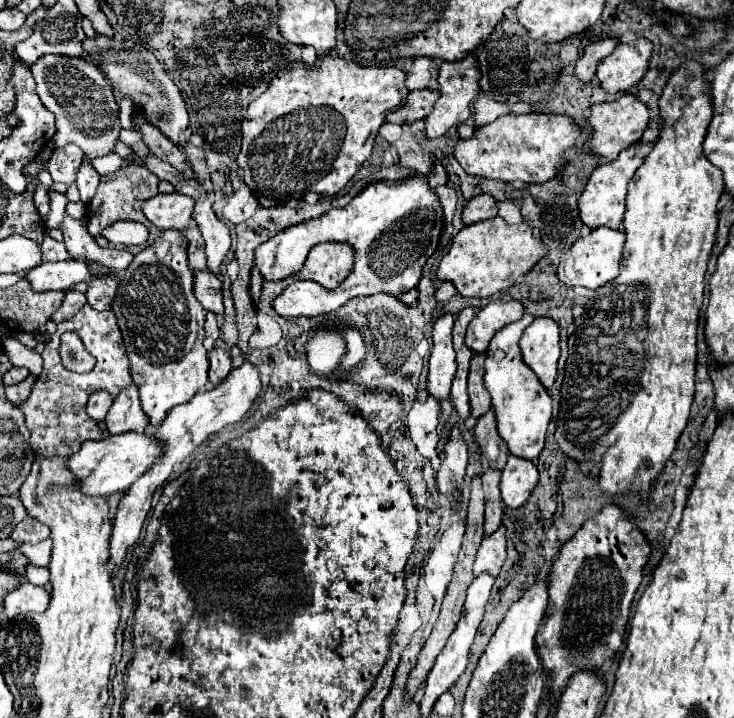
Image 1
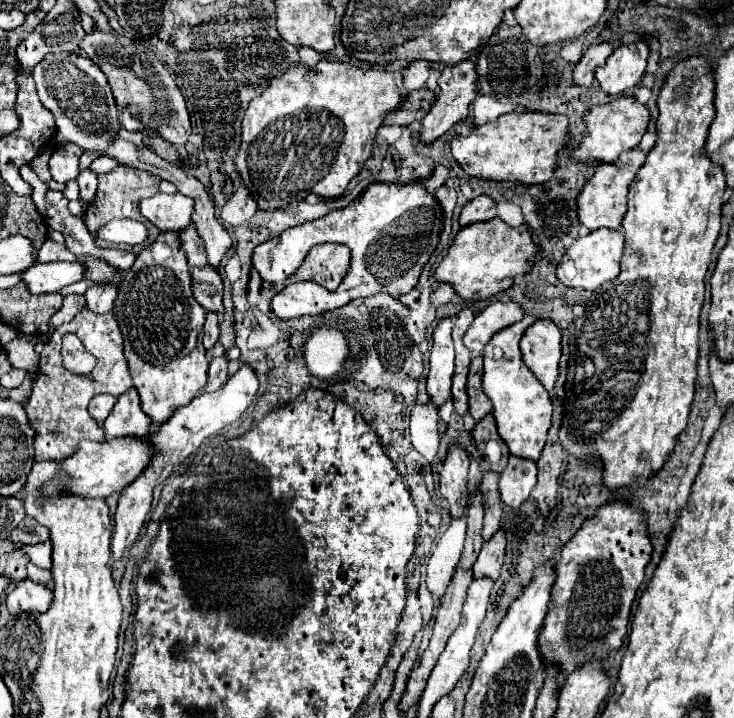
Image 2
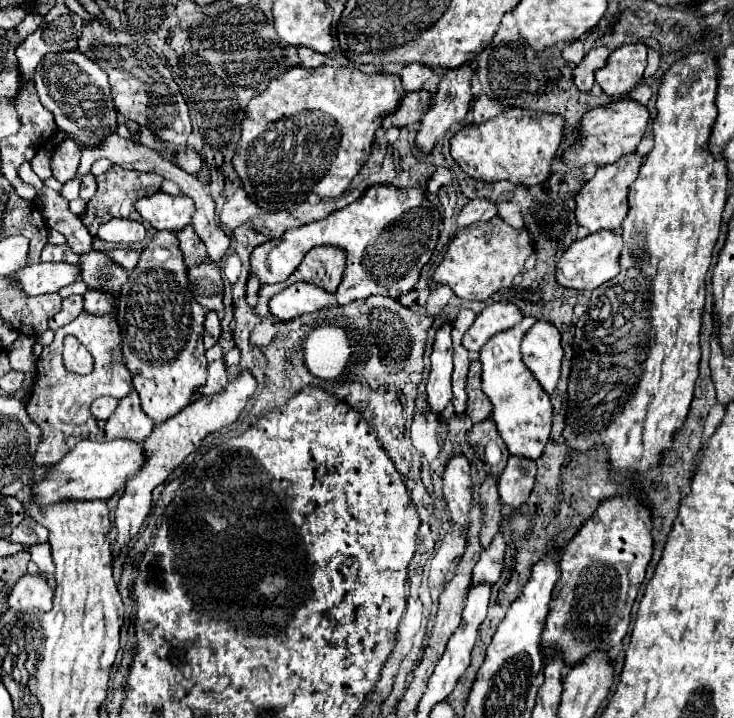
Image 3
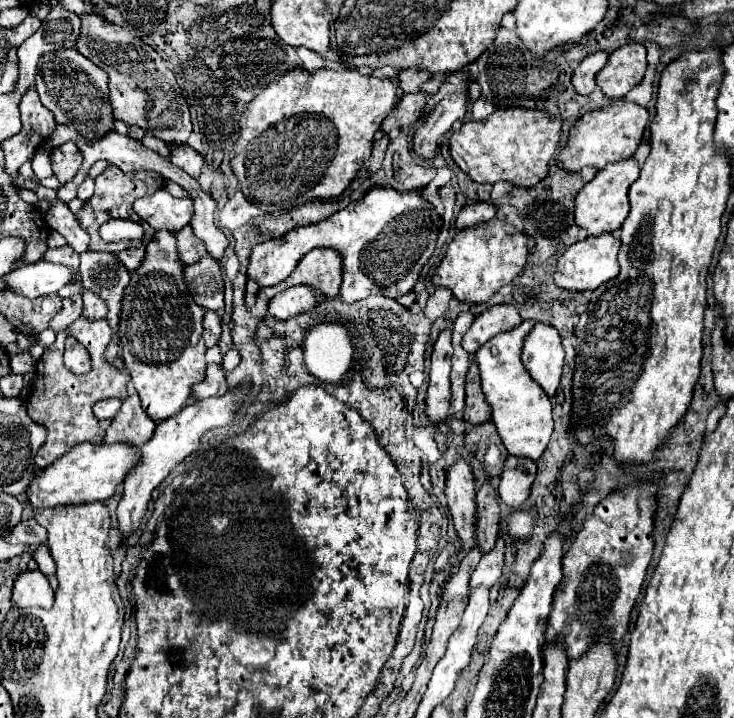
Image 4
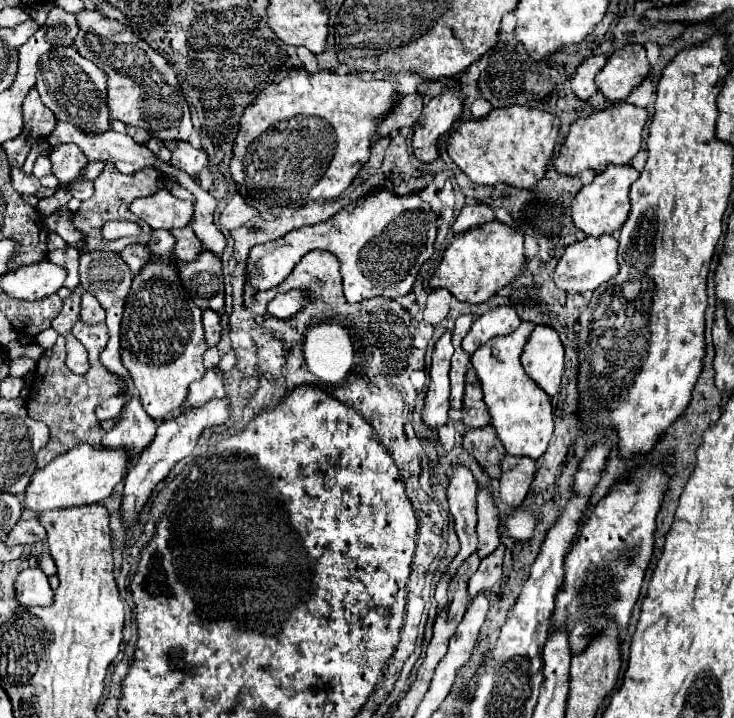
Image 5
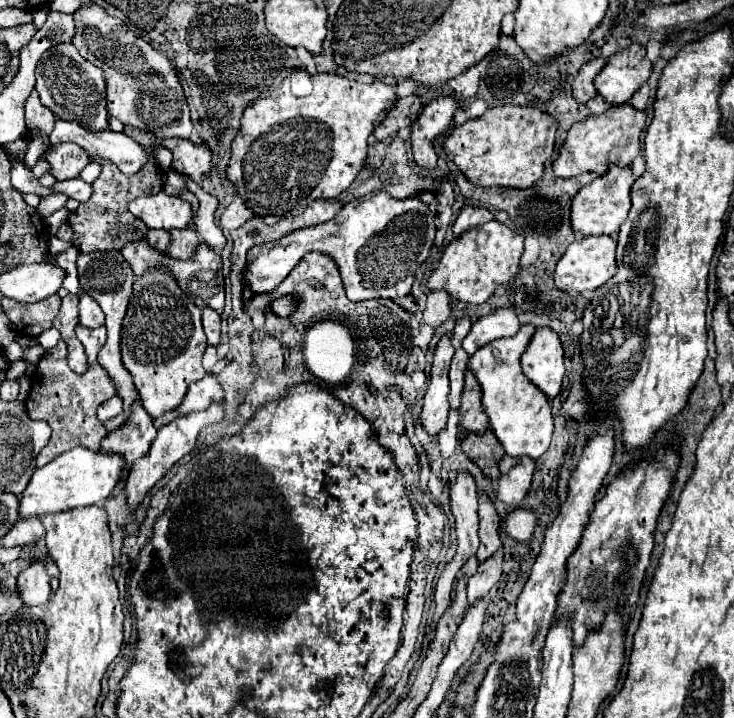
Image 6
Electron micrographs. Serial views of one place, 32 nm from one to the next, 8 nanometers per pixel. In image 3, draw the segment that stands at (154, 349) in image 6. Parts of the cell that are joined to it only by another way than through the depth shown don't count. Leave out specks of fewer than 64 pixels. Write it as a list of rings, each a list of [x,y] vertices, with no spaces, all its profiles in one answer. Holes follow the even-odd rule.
[[[158,232],[148,244],[146,250],[142,250],[140,260],[132,272],[128,272],[128,280],[120,290],[120,296],[116,300],[116,320],[122,332],[122,354],[126,360],[126,366],[132,374],[132,384],[142,400],[142,410],[154,420],[164,422],[172,414],[176,414],[180,408],[184,408],[188,402],[192,402],[192,396],[198,392],[202,384],[206,384],[206,356],[204,356],[204,344],[202,344],[202,324],[204,324],[206,310],[196,304],[190,282],[188,282],[188,268],[184,262],[184,256],[178,248],[178,238],[174,232]]]

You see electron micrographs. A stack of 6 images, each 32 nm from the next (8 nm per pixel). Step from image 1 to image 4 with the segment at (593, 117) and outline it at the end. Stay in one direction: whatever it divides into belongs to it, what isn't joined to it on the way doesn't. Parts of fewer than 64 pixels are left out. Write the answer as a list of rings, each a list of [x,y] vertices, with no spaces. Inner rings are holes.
[[[614,100],[612,104],[584,114],[570,132],[568,146],[558,154],[558,166],[564,170],[582,170],[584,166],[604,168],[610,162],[630,158],[642,142],[644,128],[648,124],[648,110],[628,100]]]

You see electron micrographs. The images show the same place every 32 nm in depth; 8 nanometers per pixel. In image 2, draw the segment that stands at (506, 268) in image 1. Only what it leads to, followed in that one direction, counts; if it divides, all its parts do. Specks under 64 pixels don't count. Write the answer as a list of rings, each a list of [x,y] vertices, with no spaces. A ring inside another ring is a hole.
[[[492,218],[488,222],[476,222],[464,226],[436,268],[436,280],[448,282],[456,294],[464,300],[484,300],[502,290],[508,290],[516,276],[530,270],[534,256],[540,256],[540,244],[532,238],[532,230],[526,224],[516,228],[508,226],[502,218]]]

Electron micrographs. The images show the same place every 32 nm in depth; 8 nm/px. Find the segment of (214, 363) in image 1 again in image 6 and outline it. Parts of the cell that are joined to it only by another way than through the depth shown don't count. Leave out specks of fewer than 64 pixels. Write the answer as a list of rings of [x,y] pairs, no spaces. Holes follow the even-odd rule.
[[[206,374],[202,380],[192,382],[188,396],[184,398],[184,406],[178,408],[180,414],[188,414],[192,410],[204,410],[212,402],[220,402],[224,398],[222,384],[218,382],[218,376]]]

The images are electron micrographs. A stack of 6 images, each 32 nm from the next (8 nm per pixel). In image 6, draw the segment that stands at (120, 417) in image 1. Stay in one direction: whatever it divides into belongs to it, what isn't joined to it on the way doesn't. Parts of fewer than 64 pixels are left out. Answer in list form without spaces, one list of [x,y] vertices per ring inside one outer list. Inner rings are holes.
[[[136,398],[132,402],[128,420],[120,428],[108,432],[102,438],[102,450],[104,452],[118,452],[126,460],[126,466],[122,472],[122,482],[114,490],[114,494],[120,494],[124,490],[124,476],[128,474],[128,468],[132,466],[134,460],[144,456],[144,452],[148,452],[154,438],[156,438],[154,420],[148,416],[148,412],[144,412],[140,400]]]

